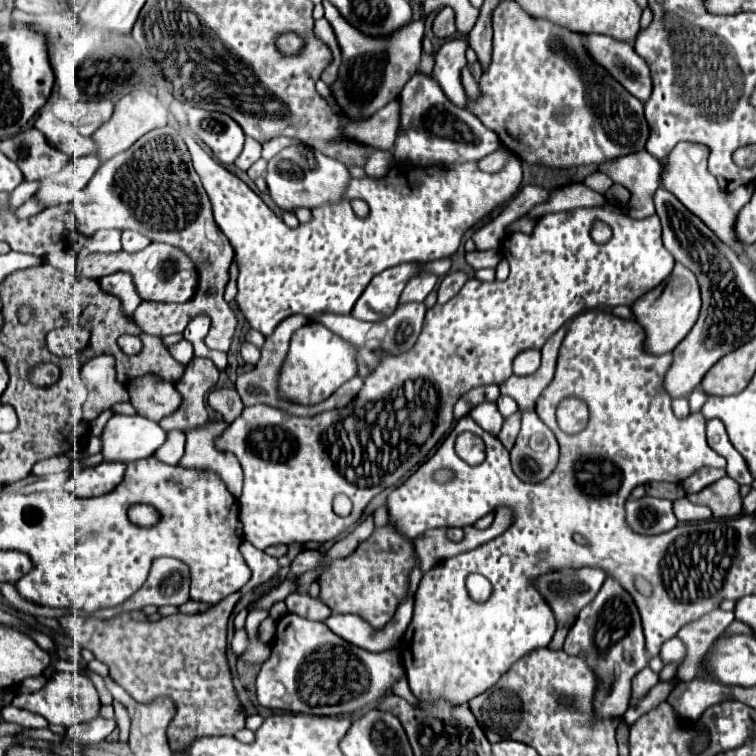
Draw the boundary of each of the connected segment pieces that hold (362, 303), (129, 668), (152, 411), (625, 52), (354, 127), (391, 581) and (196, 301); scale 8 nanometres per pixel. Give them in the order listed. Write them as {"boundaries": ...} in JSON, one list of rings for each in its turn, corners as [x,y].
{"boundaries":[[[[443,258],[428,263],[409,263],[385,269],[383,273],[375,275],[359,301],[355,303],[351,315],[361,321],[383,321],[389,317],[399,301],[401,291],[409,283],[411,277],[419,275],[421,271],[429,271],[435,275],[446,275],[451,268],[451,259]]],[[[233,593],[213,605],[211,609],[195,615],[169,615],[159,621],[147,621],[147,617],[141,611],[129,611],[121,613],[111,621],[97,621],[97,619],[83,619],[76,614],[58,619],[63,631],[81,647],[89,647],[89,651],[95,655],[95,659],[109,665],[111,677],[127,689],[127,693],[139,701],[149,703],[157,697],[169,697],[175,707],[177,715],[167,727],[169,745],[173,751],[185,749],[193,739],[201,735],[233,735],[235,731],[245,727],[245,711],[239,705],[239,699],[235,695],[231,673],[227,665],[227,621],[235,607],[235,603],[241,599],[241,593]]],[[[155,375],[133,379],[127,385],[127,391],[137,413],[151,421],[161,421],[181,407],[181,393],[175,389],[175,385],[161,381]]],[[[585,35],[585,49],[591,59],[601,65],[615,81],[619,81],[639,101],[651,95],[651,75],[647,63],[635,53],[627,41],[617,41],[607,35]]],[[[393,99],[371,119],[361,123],[345,123],[343,135],[349,141],[375,147],[375,149],[391,149],[399,129],[399,101]]],[[[391,525],[375,529],[373,535],[363,541],[353,555],[343,561],[335,561],[321,577],[321,601],[333,613],[355,613],[363,617],[371,627],[383,629],[395,615],[395,607],[407,593],[409,571],[413,567],[413,545],[399,535]]],[[[173,127],[153,129],[153,133],[141,137],[133,149],[101,163],[101,169],[89,181],[87,189],[80,193],[82,197],[72,202],[77,231],[67,231],[63,241],[87,241],[97,231],[111,229],[121,231],[121,237],[123,231],[141,231],[151,241],[181,247],[197,267],[199,283],[193,299],[187,303],[167,305],[143,301],[133,313],[137,325],[145,333],[165,337],[171,333],[183,333],[193,315],[207,313],[211,317],[211,329],[204,339],[205,345],[209,349],[226,352],[237,329],[235,309],[223,299],[229,283],[229,267],[233,263],[233,247],[213,219],[211,201],[197,171],[193,169],[187,145],[179,131]]]]}

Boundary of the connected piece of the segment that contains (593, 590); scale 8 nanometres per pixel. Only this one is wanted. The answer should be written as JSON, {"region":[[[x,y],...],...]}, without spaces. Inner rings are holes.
{"region":[[[581,567],[581,569],[555,569],[547,575],[539,575],[533,585],[535,589],[543,595],[543,599],[549,603],[549,607],[553,607],[555,619],[557,619],[557,631],[549,643],[549,649],[561,649],[563,641],[567,637],[567,631],[571,629],[571,625],[575,623],[579,611],[593,601],[593,597],[599,593],[603,581],[605,581],[605,571],[599,567]]]}

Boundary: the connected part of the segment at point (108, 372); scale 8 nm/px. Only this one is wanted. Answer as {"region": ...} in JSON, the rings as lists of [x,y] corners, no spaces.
{"region":[[[101,355],[89,359],[81,367],[81,377],[89,389],[89,399],[83,405],[83,419],[93,421],[101,411],[111,409],[109,405],[109,385],[115,379],[115,360],[111,355]]]}

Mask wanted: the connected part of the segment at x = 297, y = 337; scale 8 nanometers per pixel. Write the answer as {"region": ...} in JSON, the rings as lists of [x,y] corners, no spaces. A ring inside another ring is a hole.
{"region":[[[307,323],[293,333],[289,357],[281,369],[281,397],[293,403],[313,405],[327,399],[337,387],[347,383],[357,373],[357,347],[339,335],[331,333],[321,323]]]}

